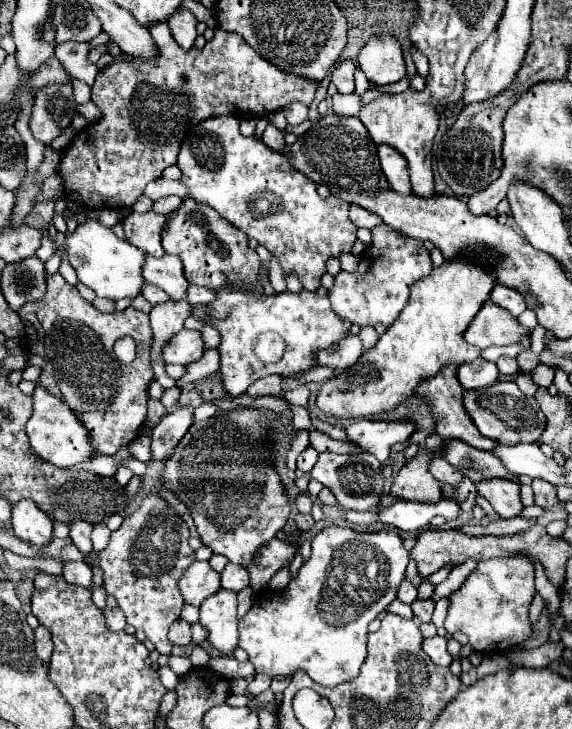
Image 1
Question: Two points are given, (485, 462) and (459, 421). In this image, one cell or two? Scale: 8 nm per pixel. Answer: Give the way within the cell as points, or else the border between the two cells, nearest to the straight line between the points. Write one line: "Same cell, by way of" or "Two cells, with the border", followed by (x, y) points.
Two cells, with the border (443, 440), (448, 438), (460, 439), (471, 445), (471, 447), (492, 452)

